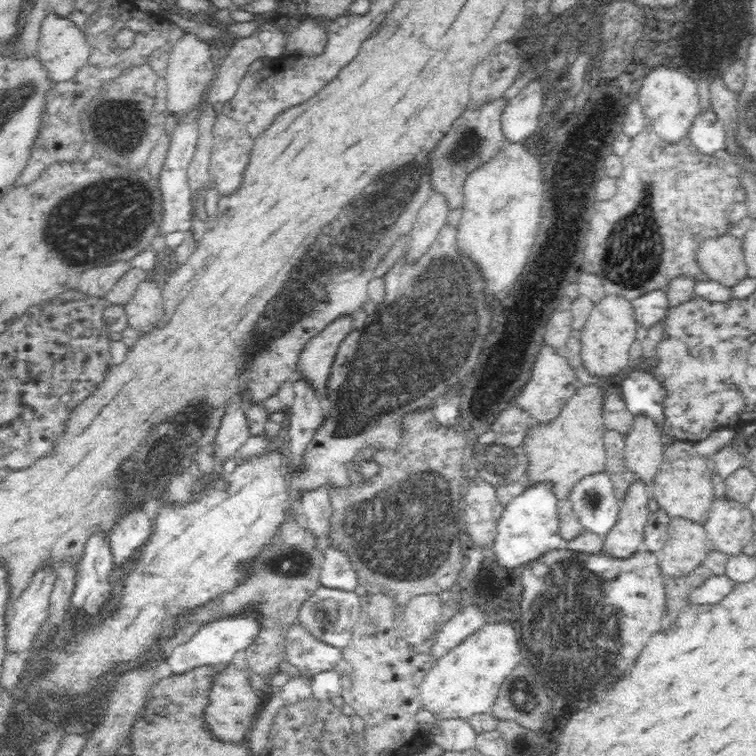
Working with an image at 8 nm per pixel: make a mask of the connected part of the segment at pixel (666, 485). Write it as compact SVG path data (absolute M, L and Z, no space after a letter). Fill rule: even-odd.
M676 440L665 447L663 462L651 492L659 506L668 510L670 516L682 516L696 523L704 523L709 518L712 504L716 500L713 475L710 459L699 456L693 442Z

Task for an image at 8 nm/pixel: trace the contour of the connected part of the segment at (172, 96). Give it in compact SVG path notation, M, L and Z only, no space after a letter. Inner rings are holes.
M185 32L176 40L172 52L166 55L166 88L168 89L168 108L176 117L180 113L191 107L197 100L208 92L212 84L212 70L215 64L210 60L210 44L200 44L200 38L192 32Z

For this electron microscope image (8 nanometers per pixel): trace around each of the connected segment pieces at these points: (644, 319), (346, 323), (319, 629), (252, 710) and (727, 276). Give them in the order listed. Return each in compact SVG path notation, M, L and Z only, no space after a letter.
M654 289L632 301L637 324L645 329L662 327L667 320L670 298L665 289Z
M341 312L336 315L316 336L313 336L299 354L297 370L312 379L319 390L324 379L328 378L327 365L332 362L338 343L352 328L352 313Z
M318 585L297 612L297 622L309 630L317 639L343 649L354 637L354 628L362 611L362 601L355 591Z
M229 663L222 670L216 678L216 686L210 692L210 704L206 708L208 724L218 738L224 738L224 740L248 739L250 728L256 718L257 707L262 706L265 702L261 701L261 697L267 694L268 687L266 685L260 692L252 689L248 673L237 669L233 663Z
M730 234L704 240L697 251L697 260L704 266L707 280L732 287L748 277L744 240Z

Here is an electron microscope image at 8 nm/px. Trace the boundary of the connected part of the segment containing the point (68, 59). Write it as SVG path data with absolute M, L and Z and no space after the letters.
M50 11L44 16L44 20L41 20L37 53L46 69L50 71L50 77L56 79L56 82L73 77L76 71L86 64L91 55L91 50L82 28L78 28L76 22L67 16Z

